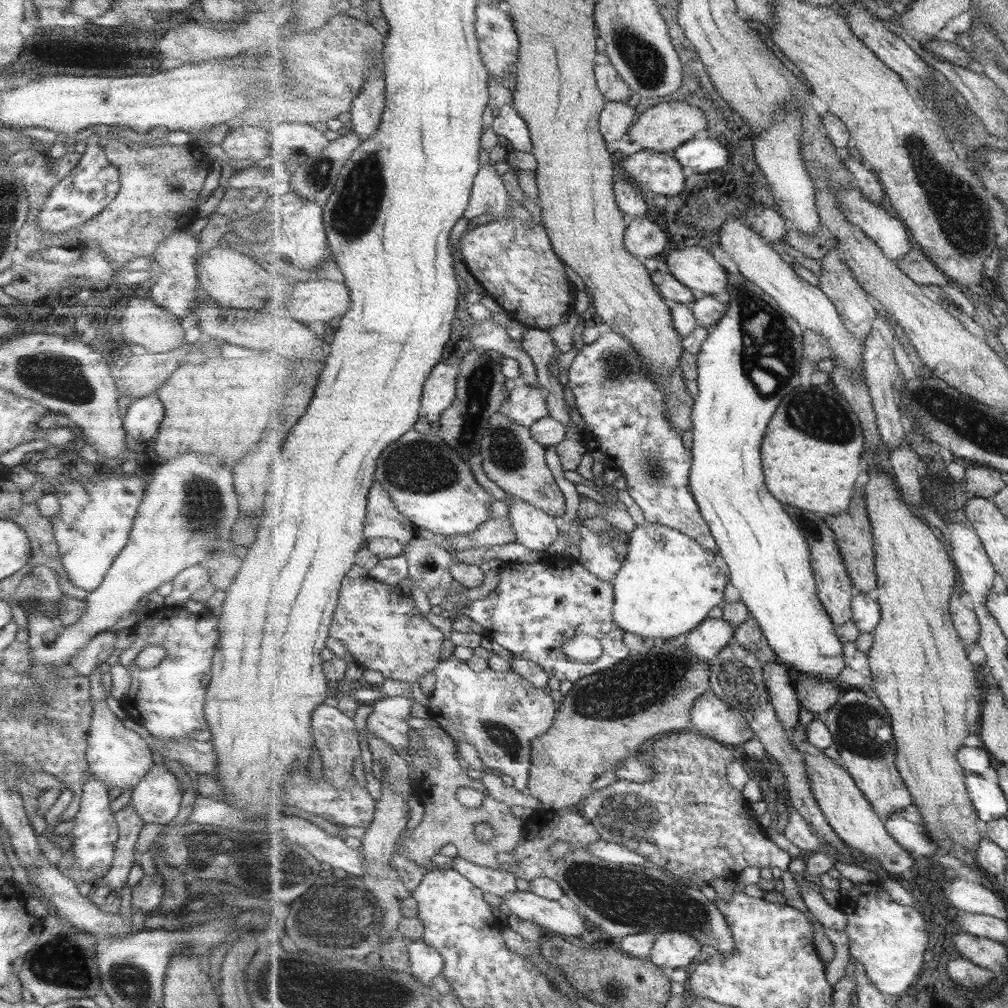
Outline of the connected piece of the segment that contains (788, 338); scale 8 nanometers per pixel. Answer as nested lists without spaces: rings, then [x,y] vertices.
[[[741,272],[739,273],[739,276],[729,273],[729,278],[730,283],[727,285],[727,293],[725,295],[727,302],[729,302],[727,314],[711,328],[710,335],[703,343],[702,351],[697,355],[698,377],[696,378],[696,381],[698,382],[700,391],[699,394],[694,397],[694,407],[692,408],[692,421],[694,423],[692,426],[693,445],[691,449],[694,463],[692,464],[692,471],[690,474],[691,492],[694,493],[700,511],[706,518],[714,537],[716,538],[720,556],[724,559],[726,565],[730,569],[730,583],[739,590],[741,596],[739,600],[747,605],[750,614],[758,620],[767,641],[770,643],[771,649],[777,654],[778,661],[787,666],[793,675],[796,672],[805,673],[811,680],[838,683],[841,672],[843,672],[848,665],[847,662],[845,662],[843,642],[836,631],[836,624],[830,617],[830,613],[827,612],[827,609],[818,595],[818,582],[816,581],[814,568],[812,567],[810,544],[799,524],[795,522],[794,518],[791,518],[791,516],[787,514],[787,509],[783,506],[783,502],[779,502],[779,499],[771,494],[766,483],[766,476],[762,463],[763,441],[768,428],[770,427],[771,419],[774,418],[774,414],[778,411],[779,404],[782,403],[783,398],[781,398],[781,396],[787,396],[789,392],[793,392],[793,390],[801,384],[801,376],[799,376],[799,374],[801,374],[801,366],[803,366],[803,363],[807,360],[804,344],[804,328],[794,316],[790,316],[785,312],[785,310],[779,306],[777,300],[768,292],[765,292],[765,290],[756,282],[744,277]]]

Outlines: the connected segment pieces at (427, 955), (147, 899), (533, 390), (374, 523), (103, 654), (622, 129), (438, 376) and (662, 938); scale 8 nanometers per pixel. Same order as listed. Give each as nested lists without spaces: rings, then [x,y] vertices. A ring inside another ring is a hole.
[[[422,939],[411,941],[408,951],[411,957],[409,972],[424,984],[433,984],[433,980],[442,974],[445,966],[441,953]]]
[[[158,872],[155,875],[143,875],[130,890],[132,910],[142,912],[144,915],[154,913],[161,900],[161,883],[162,880]]]
[[[518,381],[508,396],[505,413],[514,422],[531,428],[548,415],[548,396],[549,393],[541,384],[524,384]]]
[[[379,482],[370,488],[366,517],[365,533],[369,540],[395,538],[406,546],[416,537],[416,524],[399,512],[390,492]]]
[[[106,631],[93,635],[89,642],[85,642],[83,650],[73,653],[73,656],[68,658],[68,665],[79,676],[87,677],[95,667],[105,662],[115,650],[113,649],[115,640],[115,634]]]
[[[608,101],[600,116],[600,128],[607,142],[621,140],[635,124],[637,110],[626,102]]]
[[[441,362],[434,368],[424,384],[421,415],[429,423],[442,418],[442,414],[454,406],[458,398],[459,368]]]
[[[669,931],[656,934],[650,960],[665,970],[686,967],[701,954],[701,943],[686,932]]]

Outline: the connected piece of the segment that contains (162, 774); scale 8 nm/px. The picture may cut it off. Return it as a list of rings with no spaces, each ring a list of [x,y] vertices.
[[[154,764],[131,788],[129,803],[145,824],[167,825],[177,814],[181,793],[177,778],[165,766]]]

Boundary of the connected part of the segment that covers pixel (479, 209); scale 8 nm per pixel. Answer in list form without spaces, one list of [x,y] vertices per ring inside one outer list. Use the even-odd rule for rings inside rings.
[[[486,164],[479,170],[474,181],[474,192],[468,204],[465,218],[474,222],[490,219],[505,220],[511,218],[507,188],[497,174],[493,164]]]

